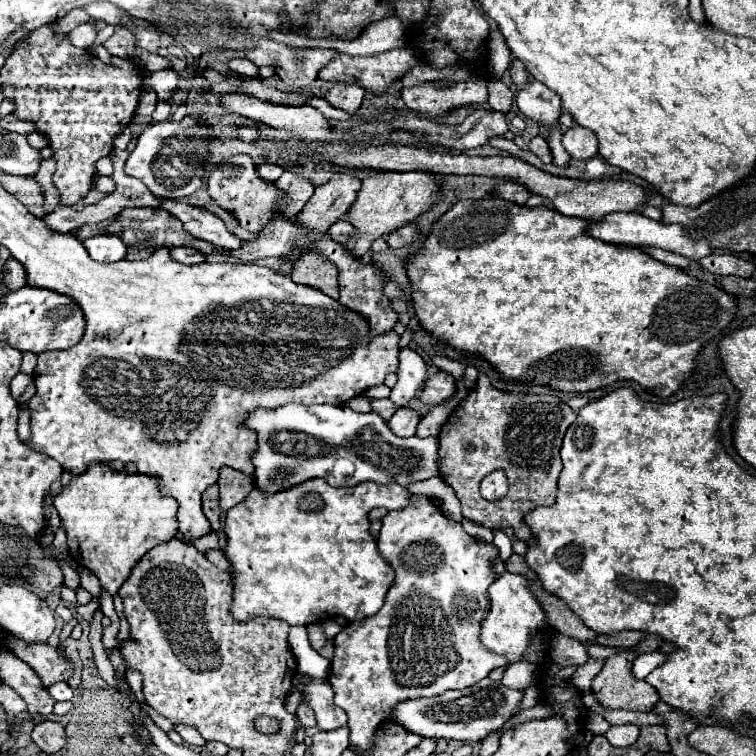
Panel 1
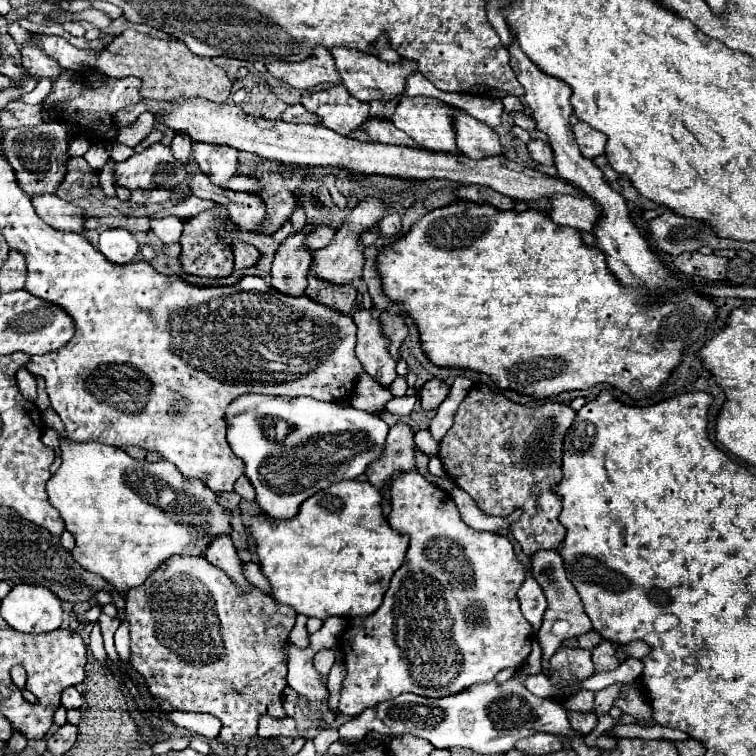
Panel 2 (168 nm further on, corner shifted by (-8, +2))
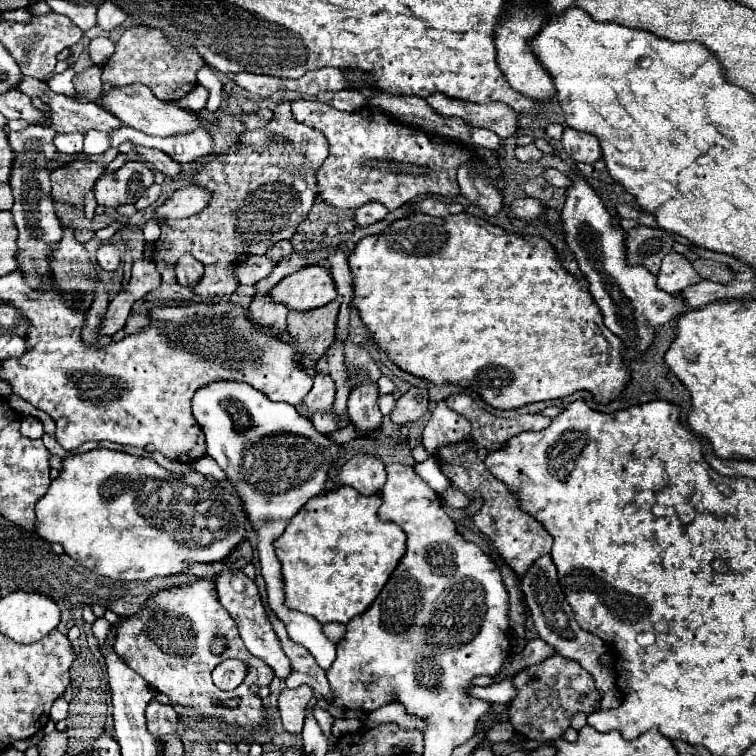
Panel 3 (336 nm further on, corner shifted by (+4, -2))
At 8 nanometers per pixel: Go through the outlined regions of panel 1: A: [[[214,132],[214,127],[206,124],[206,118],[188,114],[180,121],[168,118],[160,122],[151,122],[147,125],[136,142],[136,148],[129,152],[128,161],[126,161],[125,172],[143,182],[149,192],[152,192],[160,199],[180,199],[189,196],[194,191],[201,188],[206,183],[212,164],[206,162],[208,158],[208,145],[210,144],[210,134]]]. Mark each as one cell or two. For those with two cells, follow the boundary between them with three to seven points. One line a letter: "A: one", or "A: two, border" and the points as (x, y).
A: one

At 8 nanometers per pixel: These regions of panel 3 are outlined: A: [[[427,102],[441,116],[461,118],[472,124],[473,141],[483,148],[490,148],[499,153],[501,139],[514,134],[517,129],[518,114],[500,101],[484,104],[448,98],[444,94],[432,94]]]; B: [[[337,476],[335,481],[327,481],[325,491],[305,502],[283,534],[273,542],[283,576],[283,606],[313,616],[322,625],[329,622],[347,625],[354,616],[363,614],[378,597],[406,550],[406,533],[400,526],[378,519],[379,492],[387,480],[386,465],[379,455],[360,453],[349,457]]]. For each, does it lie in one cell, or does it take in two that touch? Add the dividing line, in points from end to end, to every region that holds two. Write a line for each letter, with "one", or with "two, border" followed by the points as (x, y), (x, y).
A: two, border (475, 127), (491, 129), (500, 139)
B: two, border (325, 490), (344, 484), (354, 487), (363, 495), (378, 494)

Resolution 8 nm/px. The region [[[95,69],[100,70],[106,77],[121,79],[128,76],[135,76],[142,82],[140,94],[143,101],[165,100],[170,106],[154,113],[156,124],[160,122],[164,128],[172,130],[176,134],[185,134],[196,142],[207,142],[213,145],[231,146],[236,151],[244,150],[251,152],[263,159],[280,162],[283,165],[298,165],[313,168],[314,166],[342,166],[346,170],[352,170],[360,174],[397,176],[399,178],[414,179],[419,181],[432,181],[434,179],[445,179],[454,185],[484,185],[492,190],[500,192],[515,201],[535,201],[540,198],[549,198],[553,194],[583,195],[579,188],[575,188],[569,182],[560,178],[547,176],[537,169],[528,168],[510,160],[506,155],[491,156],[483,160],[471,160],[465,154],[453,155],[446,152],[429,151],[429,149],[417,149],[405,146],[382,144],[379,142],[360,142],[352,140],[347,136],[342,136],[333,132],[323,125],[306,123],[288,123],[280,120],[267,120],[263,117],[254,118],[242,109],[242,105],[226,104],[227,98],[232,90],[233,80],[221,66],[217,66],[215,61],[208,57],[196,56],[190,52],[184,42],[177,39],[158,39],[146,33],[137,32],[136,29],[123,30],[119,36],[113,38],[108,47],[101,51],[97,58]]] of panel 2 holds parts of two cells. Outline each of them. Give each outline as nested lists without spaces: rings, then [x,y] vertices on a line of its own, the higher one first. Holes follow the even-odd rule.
[[[136,29],[123,30],[119,36],[113,38],[109,46],[101,51],[95,69],[111,79],[126,76],[140,79],[142,84],[139,91],[144,102],[165,100],[172,103],[187,97],[199,97],[223,104],[230,96],[234,82],[215,61],[208,57],[196,56],[184,42],[177,39],[160,40],[137,32]]]
[[[187,97],[178,102],[172,102],[168,108],[159,110],[154,113],[156,124],[160,122],[164,128],[172,130],[176,134],[185,134],[196,142],[207,142],[213,145],[231,146],[236,151],[244,150],[251,152],[263,159],[280,162],[283,165],[298,165],[313,168],[314,166],[342,166],[346,170],[352,170],[360,174],[369,175],[386,175],[397,176],[399,178],[414,179],[419,181],[432,181],[434,179],[445,179],[451,181],[454,185],[484,185],[489,186],[492,190],[500,192],[515,201],[535,201],[540,198],[549,198],[553,194],[572,194],[583,195],[579,188],[575,188],[569,182],[560,178],[547,176],[537,169],[528,168],[510,160],[506,155],[491,156],[483,160],[471,160],[465,154],[459,153],[453,155],[446,152],[429,151],[429,149],[417,149],[405,146],[382,144],[379,142],[360,142],[352,140],[347,136],[342,136],[333,132],[323,125],[314,125],[306,123],[288,123],[280,120],[267,120],[263,117],[254,118],[242,109],[242,105],[236,104],[218,104],[206,98]]]

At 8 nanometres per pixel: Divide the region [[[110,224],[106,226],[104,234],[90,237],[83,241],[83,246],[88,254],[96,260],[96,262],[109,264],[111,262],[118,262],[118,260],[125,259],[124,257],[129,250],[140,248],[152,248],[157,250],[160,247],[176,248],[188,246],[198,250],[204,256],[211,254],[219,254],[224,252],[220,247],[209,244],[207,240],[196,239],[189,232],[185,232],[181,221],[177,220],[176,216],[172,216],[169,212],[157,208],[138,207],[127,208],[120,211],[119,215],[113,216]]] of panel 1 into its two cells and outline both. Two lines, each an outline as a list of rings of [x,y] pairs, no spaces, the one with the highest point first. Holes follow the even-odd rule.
[[[138,207],[138,208],[127,208],[120,211],[119,215],[113,216],[110,224],[106,226],[104,232],[106,234],[119,236],[123,239],[124,245],[129,248],[129,250],[140,248],[152,248],[152,250],[157,250],[160,247],[166,248],[176,248],[188,246],[188,248],[194,248],[198,250],[200,254],[204,256],[210,256],[211,254],[219,254],[224,252],[220,247],[209,244],[207,240],[196,239],[189,232],[185,232],[183,224],[181,221],[177,220],[176,216],[172,216],[169,212],[157,208],[149,207]]]
[[[100,234],[83,241],[83,246],[96,262],[109,264],[125,259],[129,248],[124,245],[123,239],[111,234]]]

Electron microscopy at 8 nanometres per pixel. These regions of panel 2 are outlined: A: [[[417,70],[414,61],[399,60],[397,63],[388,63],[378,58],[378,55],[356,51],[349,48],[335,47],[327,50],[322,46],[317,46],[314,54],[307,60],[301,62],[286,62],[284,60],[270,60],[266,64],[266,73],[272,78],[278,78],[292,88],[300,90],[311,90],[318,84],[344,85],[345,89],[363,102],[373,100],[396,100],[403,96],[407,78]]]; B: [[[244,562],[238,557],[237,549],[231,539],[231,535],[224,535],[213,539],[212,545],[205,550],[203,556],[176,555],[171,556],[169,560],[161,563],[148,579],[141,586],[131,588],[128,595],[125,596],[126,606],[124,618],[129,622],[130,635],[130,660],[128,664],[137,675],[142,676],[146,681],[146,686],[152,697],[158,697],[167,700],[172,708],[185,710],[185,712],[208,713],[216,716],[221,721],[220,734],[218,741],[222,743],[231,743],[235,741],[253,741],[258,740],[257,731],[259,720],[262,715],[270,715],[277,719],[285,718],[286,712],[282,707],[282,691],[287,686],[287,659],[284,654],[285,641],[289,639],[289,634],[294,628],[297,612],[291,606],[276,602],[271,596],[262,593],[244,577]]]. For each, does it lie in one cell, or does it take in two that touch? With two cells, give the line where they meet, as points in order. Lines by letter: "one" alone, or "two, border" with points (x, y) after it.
A: two, border (329, 50), (341, 77), (342, 84)
B: two, border (203, 556), (218, 567), (242, 593), (246, 593), (255, 587)

